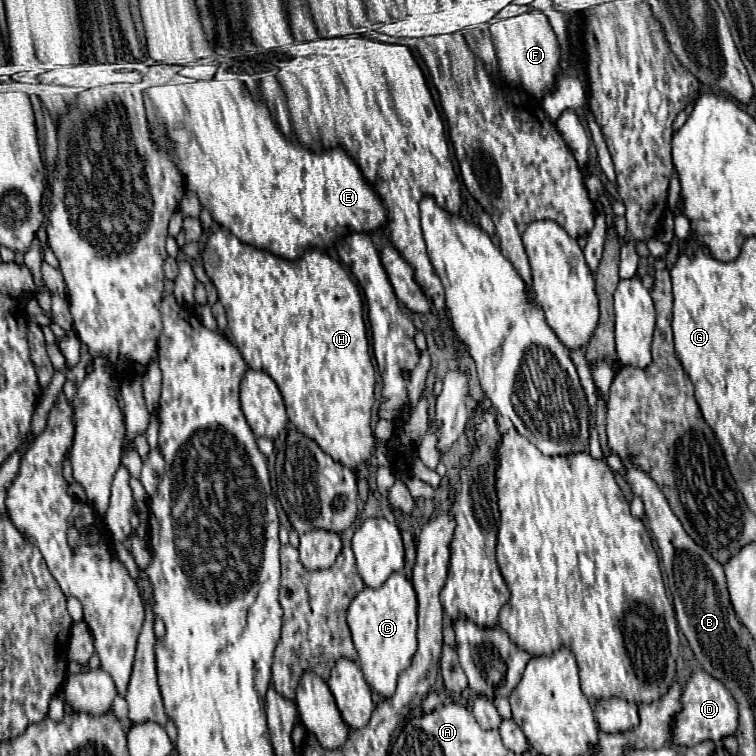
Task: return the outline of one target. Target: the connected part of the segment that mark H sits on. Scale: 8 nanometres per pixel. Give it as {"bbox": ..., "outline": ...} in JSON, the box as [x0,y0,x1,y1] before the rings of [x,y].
{"bbox":[202,228,390,468],"outline":[[[218,228],[202,250],[203,266],[218,290],[218,300],[226,308],[232,342],[254,370],[266,370],[278,384],[290,422],[338,460],[356,468],[362,462],[390,466],[388,446],[374,436],[370,418],[374,406],[376,370],[368,352],[362,298],[342,264],[322,250],[306,250],[298,260],[278,258],[266,250],[242,244],[226,228]]]}

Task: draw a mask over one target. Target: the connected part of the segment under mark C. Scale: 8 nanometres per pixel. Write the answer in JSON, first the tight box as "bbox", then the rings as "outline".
{"bbox":[348,572,416,698],"outline":[[[394,572],[380,588],[364,588],[350,602],[348,628],[368,686],[380,696],[390,698],[396,690],[398,674],[408,668],[416,652],[416,592],[412,582]]]}

